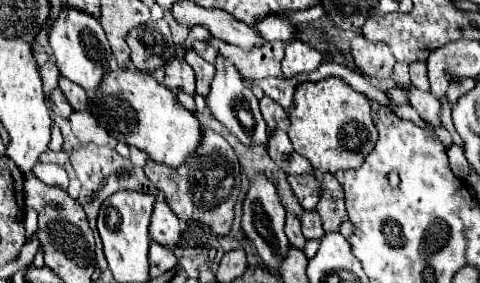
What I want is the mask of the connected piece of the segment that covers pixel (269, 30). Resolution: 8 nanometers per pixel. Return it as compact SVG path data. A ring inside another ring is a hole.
M265 18L263 22L257 22L255 28L261 32L261 36L267 42L273 42L273 40L291 40L291 34L295 30L291 22L281 20L281 18Z

